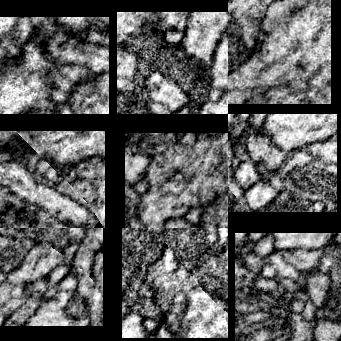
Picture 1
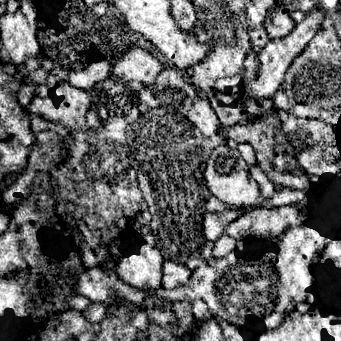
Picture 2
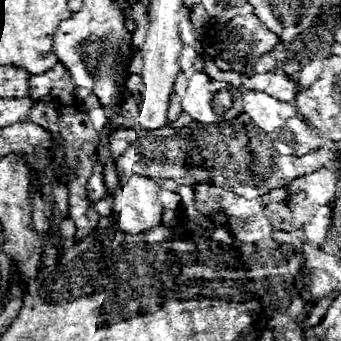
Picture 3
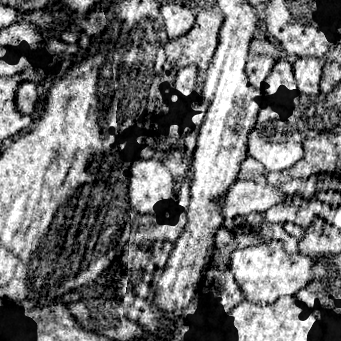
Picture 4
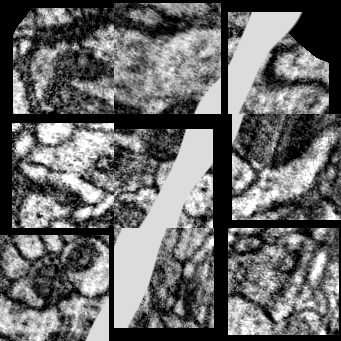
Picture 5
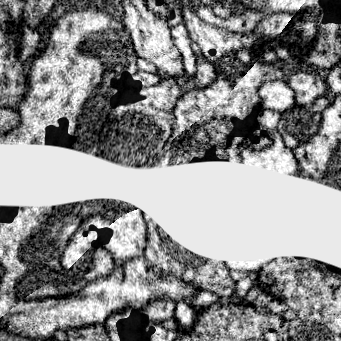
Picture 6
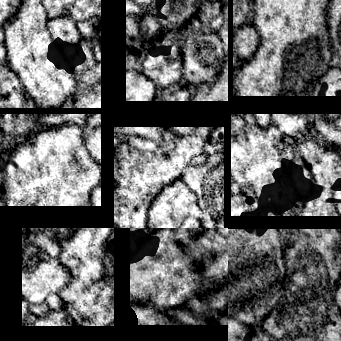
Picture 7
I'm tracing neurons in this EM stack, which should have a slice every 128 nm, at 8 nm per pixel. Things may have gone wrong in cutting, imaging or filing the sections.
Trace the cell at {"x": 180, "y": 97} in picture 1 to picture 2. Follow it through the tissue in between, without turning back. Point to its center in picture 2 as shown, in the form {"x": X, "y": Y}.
{"x": 93, "y": 72}

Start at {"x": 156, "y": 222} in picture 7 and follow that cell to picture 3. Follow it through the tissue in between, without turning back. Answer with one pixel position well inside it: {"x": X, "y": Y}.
{"x": 94, "y": 45}

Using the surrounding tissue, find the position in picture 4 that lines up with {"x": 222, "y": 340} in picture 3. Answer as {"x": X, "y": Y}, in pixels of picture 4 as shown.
{"x": 47, "y": 121}

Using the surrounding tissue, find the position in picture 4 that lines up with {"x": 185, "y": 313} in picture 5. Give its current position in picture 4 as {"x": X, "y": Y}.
{"x": 280, "y": 230}

